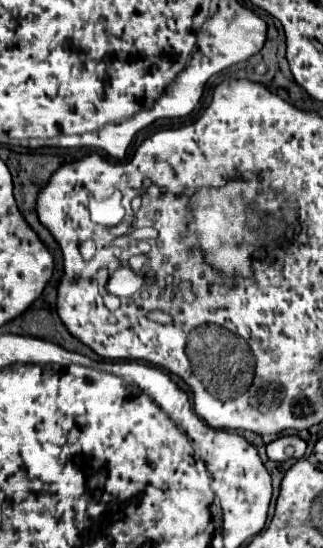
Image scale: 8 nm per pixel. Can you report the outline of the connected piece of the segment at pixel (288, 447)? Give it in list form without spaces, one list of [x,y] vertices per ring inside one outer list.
[[[296,435],[278,437],[268,445],[268,457],[274,461],[298,459],[298,457],[304,457],[304,451],[306,451],[306,443]]]

